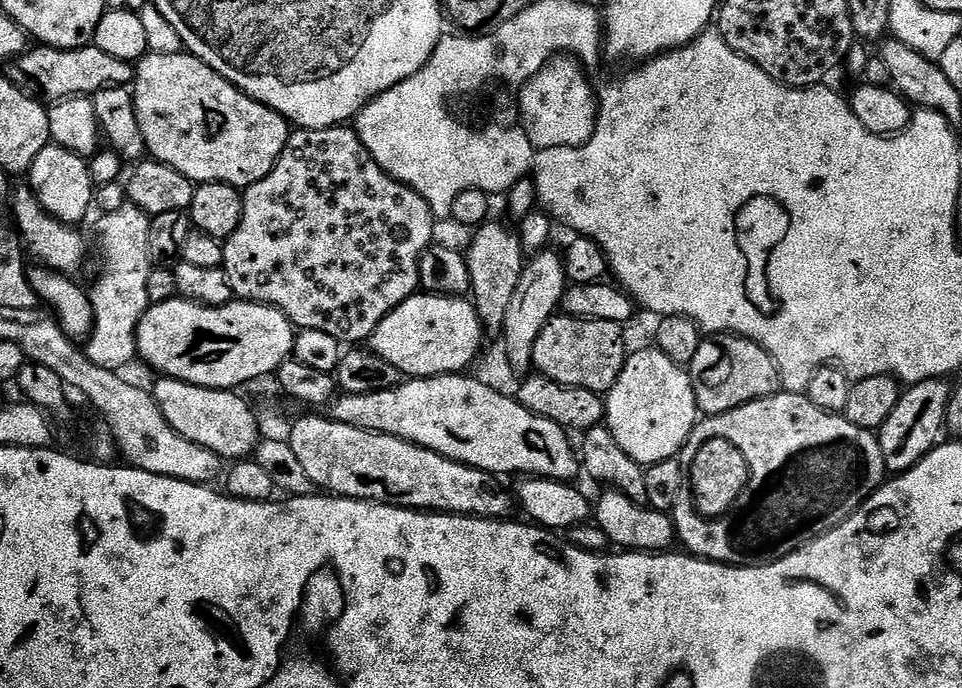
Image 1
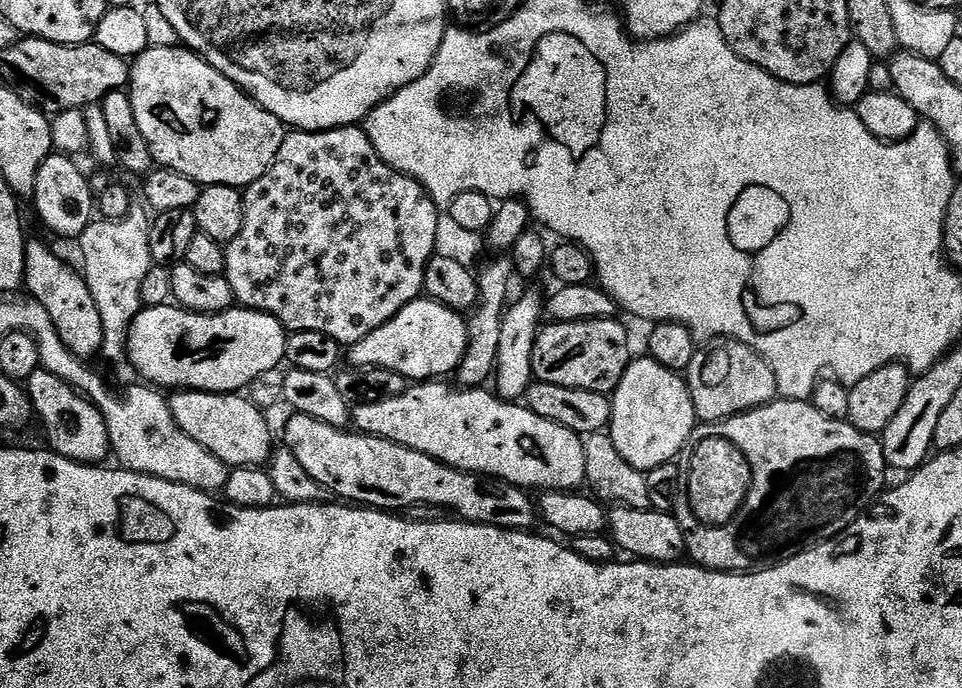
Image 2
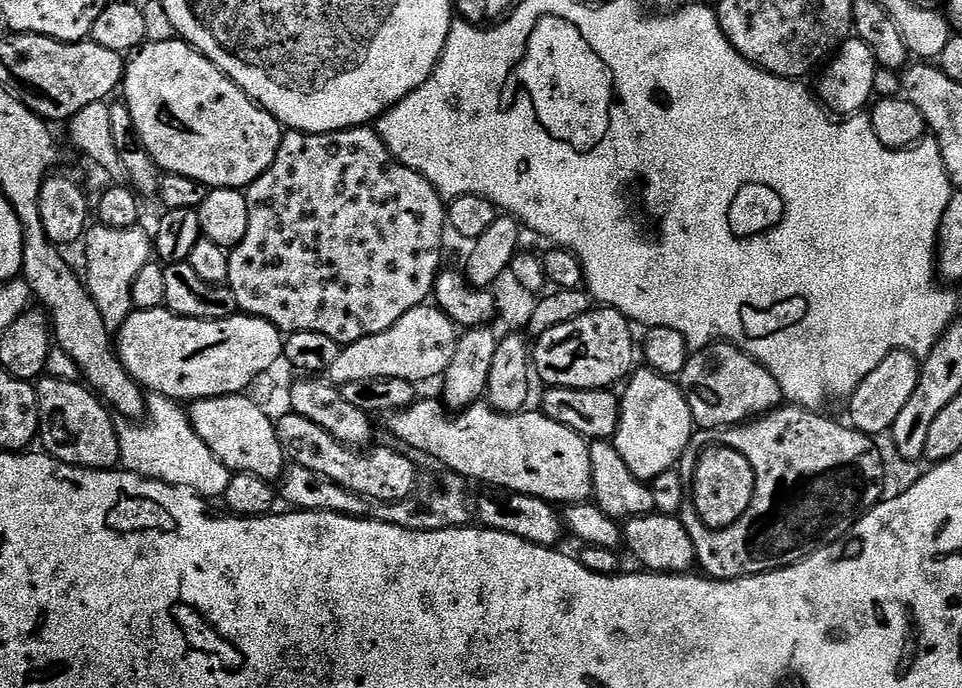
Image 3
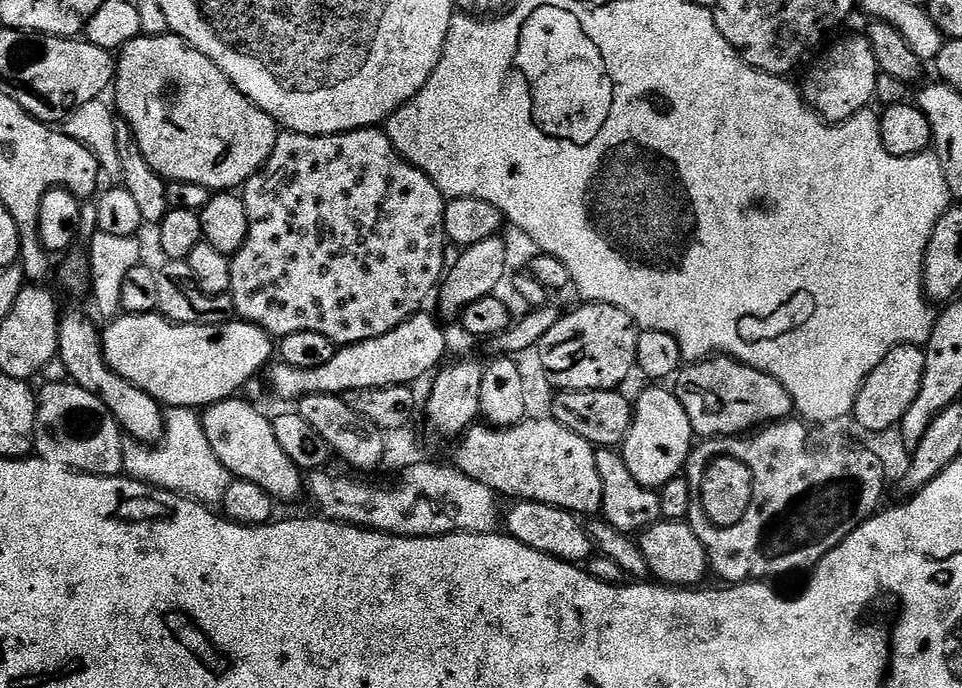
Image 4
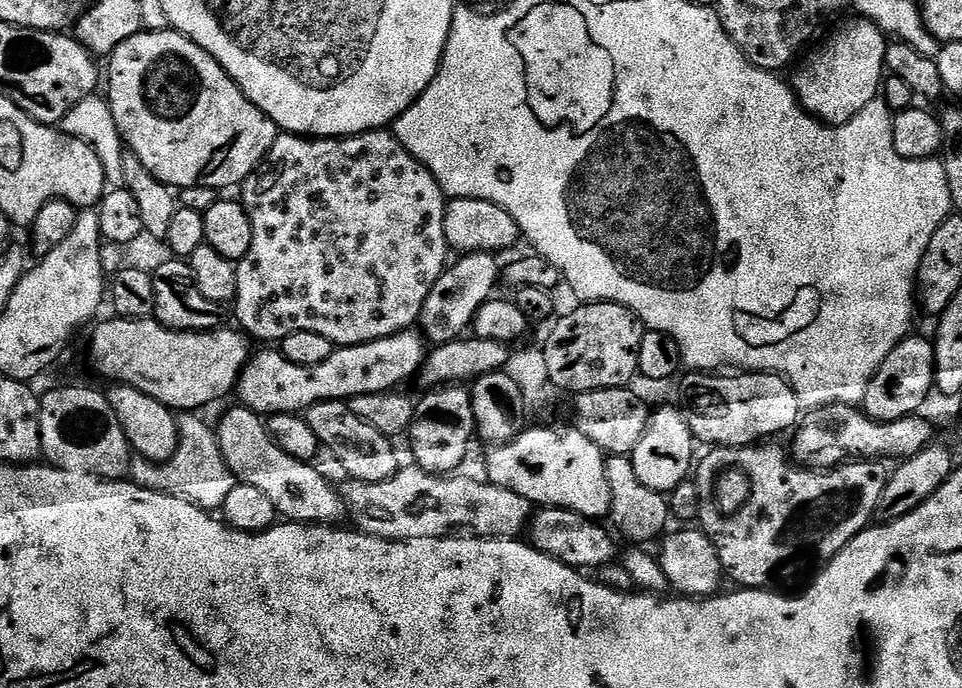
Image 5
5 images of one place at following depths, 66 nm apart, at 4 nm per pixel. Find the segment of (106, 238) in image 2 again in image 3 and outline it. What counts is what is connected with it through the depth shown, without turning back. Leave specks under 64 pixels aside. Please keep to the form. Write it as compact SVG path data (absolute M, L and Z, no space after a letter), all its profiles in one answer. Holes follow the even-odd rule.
M99 224L91 225L85 232L82 241L84 247L84 273L85 288L98 312L106 323L108 332L117 333L130 316L132 307L132 284L135 275L152 258L152 240L140 227L127 228L126 230L112 230Z

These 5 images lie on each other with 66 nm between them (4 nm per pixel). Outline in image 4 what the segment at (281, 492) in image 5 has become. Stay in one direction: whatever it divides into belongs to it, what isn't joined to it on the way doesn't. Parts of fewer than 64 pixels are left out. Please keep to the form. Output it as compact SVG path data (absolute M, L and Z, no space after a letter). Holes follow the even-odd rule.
M240 399L223 400L203 409L206 438L210 438L210 446L214 454L218 454L218 462L226 466L229 476L262 486L262 490L266 490L266 494L270 494L277 502L298 499L306 488L305 473L294 462L290 462L290 458L286 458L286 450L278 446L271 419Z

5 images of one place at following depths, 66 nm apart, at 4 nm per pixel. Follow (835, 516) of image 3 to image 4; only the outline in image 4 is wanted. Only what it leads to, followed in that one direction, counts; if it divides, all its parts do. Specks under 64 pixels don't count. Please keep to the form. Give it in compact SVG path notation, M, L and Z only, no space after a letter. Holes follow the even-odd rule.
M789 418L775 421L748 435L714 436L699 441L699 451L701 448L702 451L709 452L708 456L712 458L717 456L733 456L740 462L744 462L753 474L753 500L750 502L746 514L743 515L742 520L738 522L737 525L730 526L729 528L718 528L708 520L701 503L694 502L690 506L690 514L688 515L686 523L694 530L694 534L698 534L698 542L702 542L702 546L708 555L709 569L711 569L715 575L717 572L717 574L724 579L721 581L727 582L729 585L747 584L749 582L776 582L779 576L792 576L795 572L811 573L816 565L822 562L822 558L826 558L826 554L830 554L830 550L834 550L839 546L858 526L862 526L872 516L877 515L878 509L881 507L880 499L884 496L883 458L880 457L878 453L871 452L870 449L863 448L860 444L855 444L852 440L828 440L825 444L815 444L815 442L812 441L811 430L813 431L803 419Z

